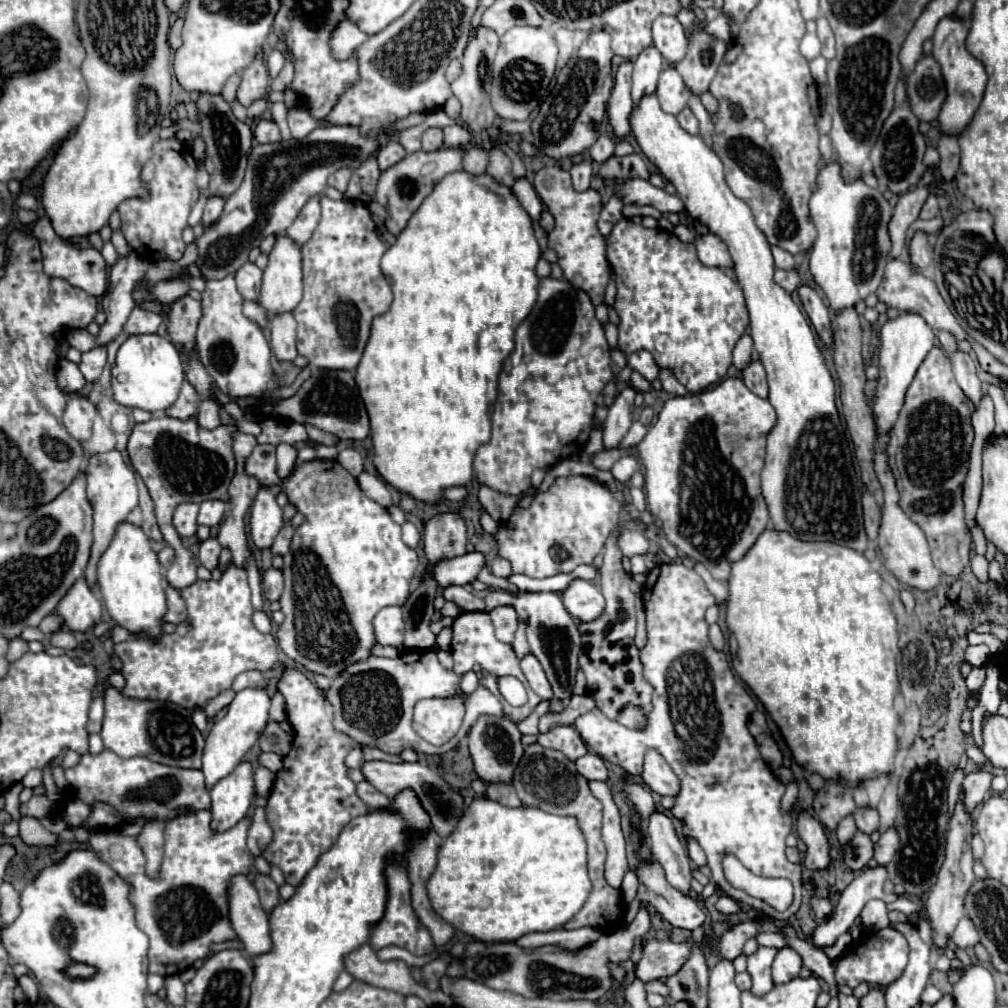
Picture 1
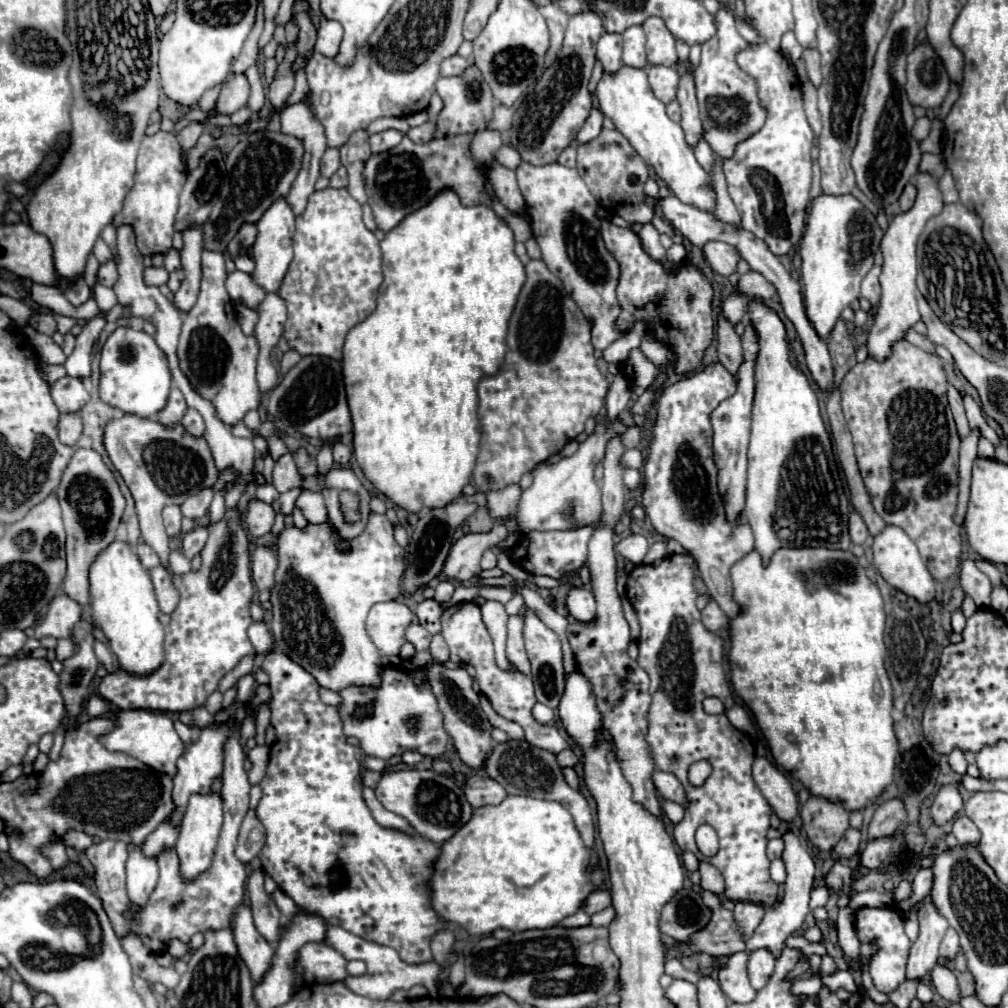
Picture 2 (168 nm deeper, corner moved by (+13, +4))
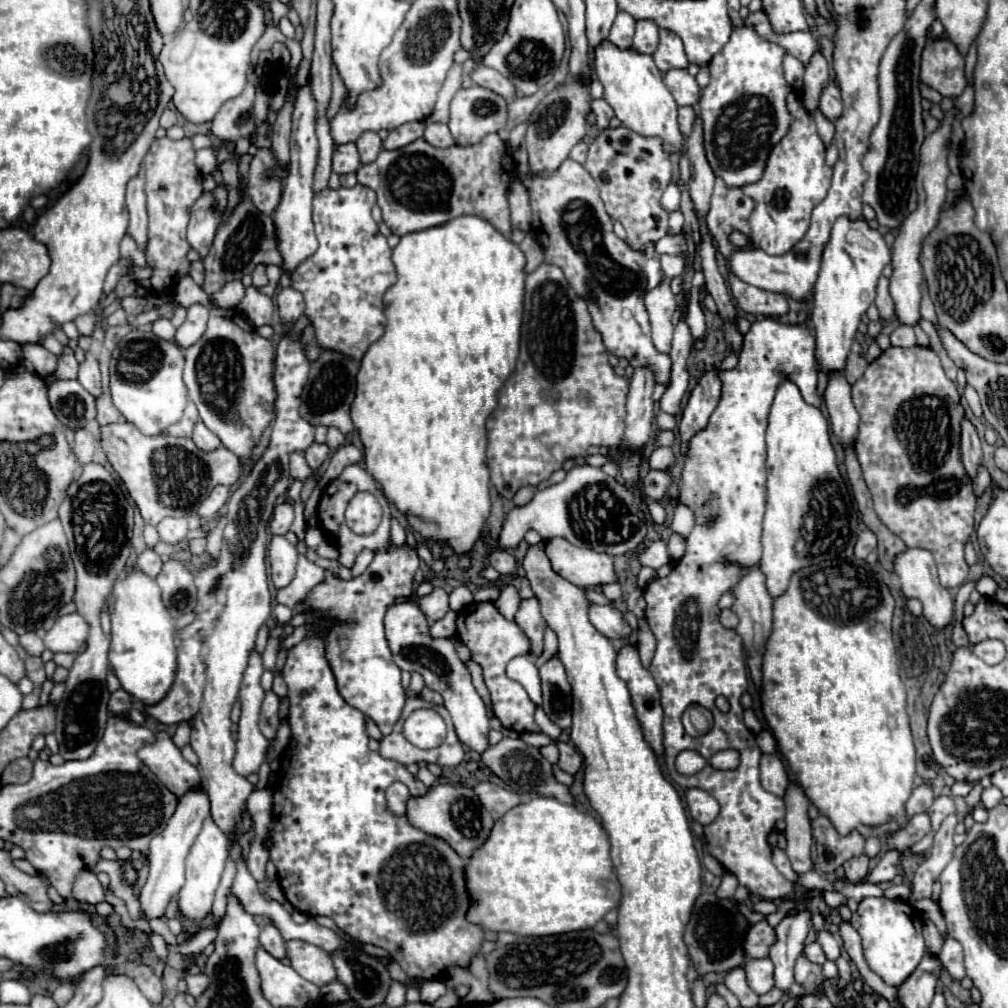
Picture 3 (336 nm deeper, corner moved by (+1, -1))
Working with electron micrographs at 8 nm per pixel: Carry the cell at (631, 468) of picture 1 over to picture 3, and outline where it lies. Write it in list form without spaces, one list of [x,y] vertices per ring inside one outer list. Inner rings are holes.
[[[656,447],[648,457],[650,469],[670,469],[674,465],[674,451],[672,447]]]

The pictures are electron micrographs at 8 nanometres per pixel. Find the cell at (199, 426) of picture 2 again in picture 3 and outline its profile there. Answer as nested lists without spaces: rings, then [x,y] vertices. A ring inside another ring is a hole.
[[[202,421],[196,423],[192,441],[196,443],[198,449],[202,449],[202,451],[206,451],[206,453],[210,453],[212,449],[218,449],[218,447],[220,447],[220,439],[218,439]]]

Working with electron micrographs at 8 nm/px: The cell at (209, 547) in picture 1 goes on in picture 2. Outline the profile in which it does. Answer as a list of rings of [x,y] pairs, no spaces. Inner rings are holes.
[[[196,526],[192,532],[188,532],[182,538],[182,552],[184,552],[184,556],[192,560],[196,554],[202,552],[206,540],[208,540],[208,530],[202,528],[202,526]]]

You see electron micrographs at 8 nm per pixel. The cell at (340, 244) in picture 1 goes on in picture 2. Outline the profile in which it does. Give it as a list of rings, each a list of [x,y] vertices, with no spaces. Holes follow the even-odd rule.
[[[326,188],[308,198],[306,212],[296,218],[294,232],[294,260],[280,286],[280,298],[288,300],[288,320],[284,324],[284,338],[290,348],[302,356],[328,356],[342,360],[342,346],[348,330],[364,320],[376,308],[376,288],[382,284],[380,242],[362,222],[362,206],[342,188]]]

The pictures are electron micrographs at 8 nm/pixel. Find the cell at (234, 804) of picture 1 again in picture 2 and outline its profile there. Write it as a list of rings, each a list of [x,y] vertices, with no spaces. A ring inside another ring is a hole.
[[[220,792],[190,796],[186,812],[182,816],[180,836],[176,842],[176,852],[180,858],[180,870],[182,870],[184,878],[188,878],[188,880],[196,878],[210,866],[212,856],[214,856],[214,846],[218,840],[218,832],[222,828],[222,808],[224,808],[224,800],[222,800]]]

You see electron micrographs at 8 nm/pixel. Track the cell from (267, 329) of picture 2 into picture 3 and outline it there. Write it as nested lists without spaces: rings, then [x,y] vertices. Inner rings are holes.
[[[286,287],[278,293],[278,313],[286,327],[294,325],[296,319],[304,313],[304,297],[300,291]]]

